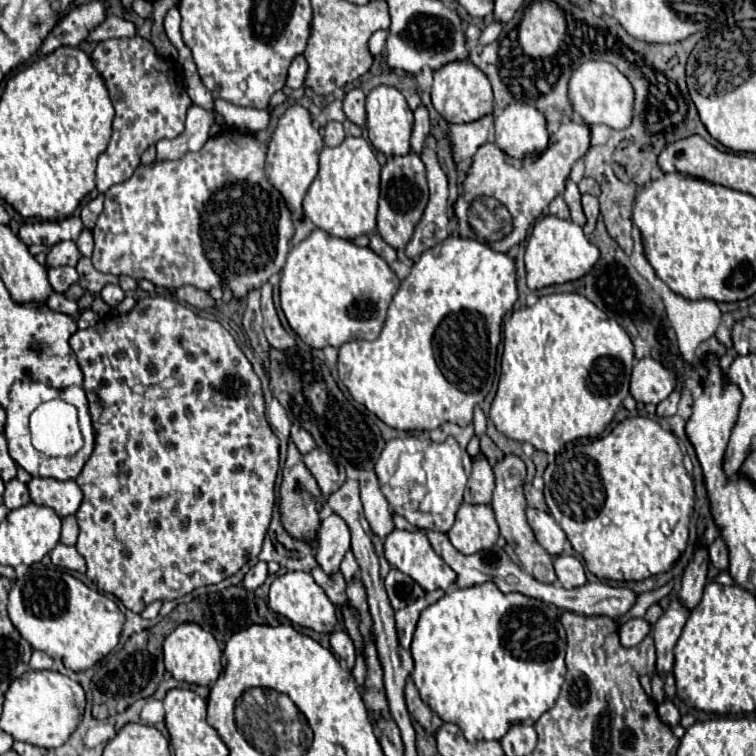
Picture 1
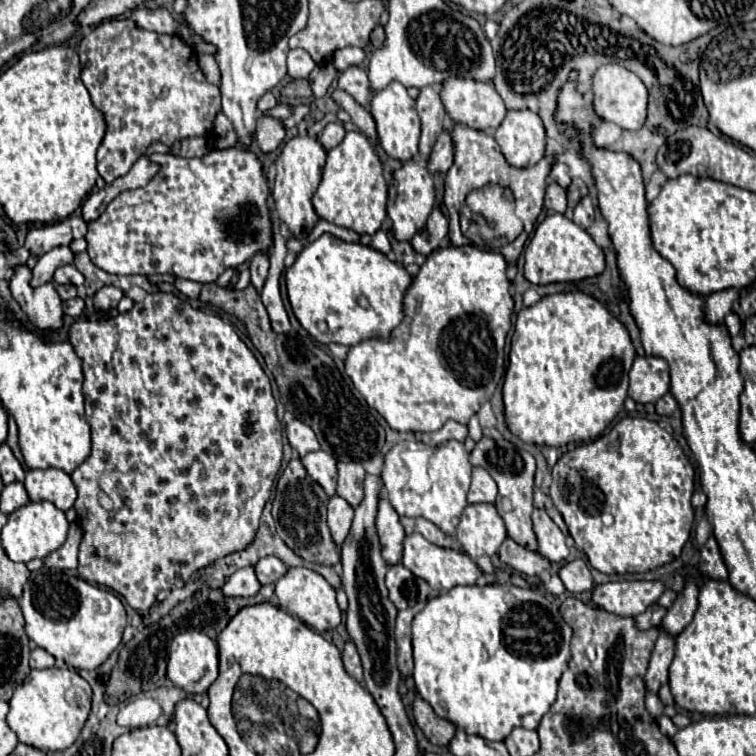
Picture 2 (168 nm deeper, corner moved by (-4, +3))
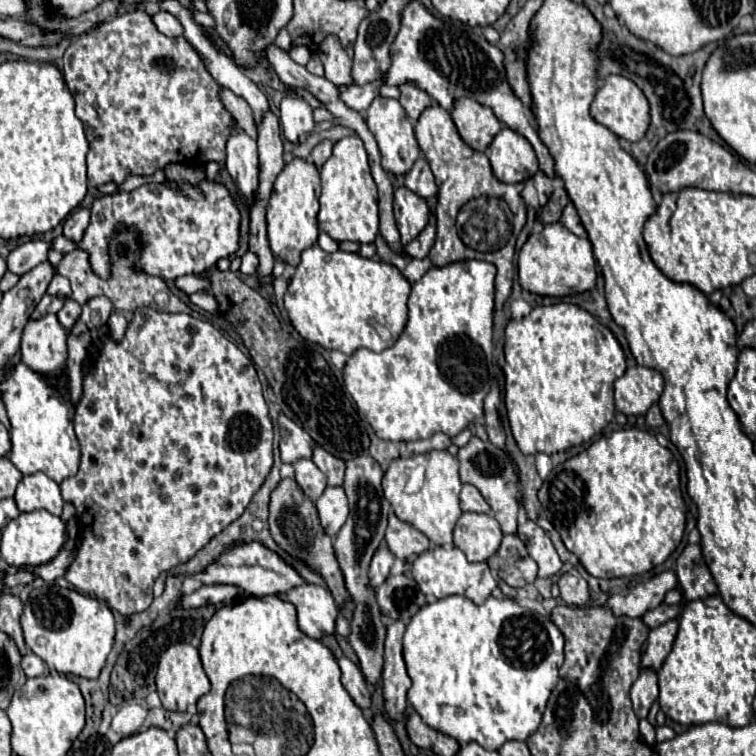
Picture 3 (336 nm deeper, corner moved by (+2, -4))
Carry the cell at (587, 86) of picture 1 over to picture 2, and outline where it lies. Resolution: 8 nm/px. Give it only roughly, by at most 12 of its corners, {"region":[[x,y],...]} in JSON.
{"region":[[619,64],[599,66],[593,108],[603,120],[639,130],[647,88]]}

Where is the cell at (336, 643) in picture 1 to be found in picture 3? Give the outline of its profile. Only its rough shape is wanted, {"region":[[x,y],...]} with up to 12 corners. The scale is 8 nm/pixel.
{"region":[[339,659],[341,683],[361,709],[369,709],[371,693],[361,669]]}

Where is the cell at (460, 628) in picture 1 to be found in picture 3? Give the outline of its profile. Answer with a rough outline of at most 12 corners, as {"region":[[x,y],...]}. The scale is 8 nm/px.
{"region":[[515,599],[427,603],[421,719],[497,751],[539,727],[563,635]]}

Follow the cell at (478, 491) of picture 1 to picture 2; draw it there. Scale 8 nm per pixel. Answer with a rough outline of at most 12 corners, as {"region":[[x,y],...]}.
{"region":[[473,468],[469,504],[495,502],[497,486],[491,474]]}

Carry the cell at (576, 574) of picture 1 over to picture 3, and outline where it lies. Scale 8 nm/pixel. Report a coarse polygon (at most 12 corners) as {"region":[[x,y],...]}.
{"region":[[577,569],[561,575],[561,599],[567,605],[589,601],[587,581]]}

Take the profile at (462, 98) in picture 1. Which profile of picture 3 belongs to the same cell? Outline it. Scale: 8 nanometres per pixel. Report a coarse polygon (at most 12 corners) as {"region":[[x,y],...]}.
{"region":[[467,97],[451,117],[461,139],[485,151],[501,131],[493,111]]}

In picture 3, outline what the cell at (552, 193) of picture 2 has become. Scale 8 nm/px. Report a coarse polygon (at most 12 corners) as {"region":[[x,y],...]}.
{"region":[[545,173],[533,177],[539,203],[545,205],[553,193],[553,179]]}

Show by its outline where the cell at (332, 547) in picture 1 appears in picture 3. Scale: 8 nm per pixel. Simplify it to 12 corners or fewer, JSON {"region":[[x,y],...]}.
{"region":[[343,487],[317,501],[325,533],[335,537],[349,515]]}

